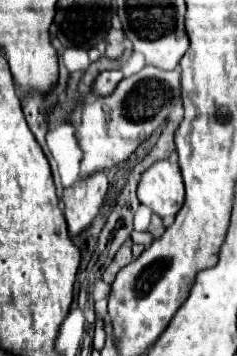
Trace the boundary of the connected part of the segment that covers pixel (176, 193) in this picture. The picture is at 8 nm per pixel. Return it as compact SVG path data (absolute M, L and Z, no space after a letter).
M169 160L155 162L141 176L137 198L161 218L175 216L185 200L185 188L179 166Z

